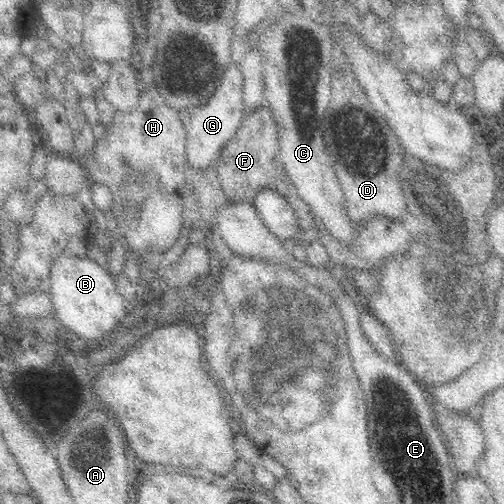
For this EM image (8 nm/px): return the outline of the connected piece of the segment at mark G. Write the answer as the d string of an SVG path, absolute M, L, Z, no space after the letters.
M231 64L224 70L220 84L216 86L214 92L208 97L204 104L201 104L190 118L190 128L188 128L188 140L186 140L186 154L190 164L204 168L208 164L212 164L220 150L224 148L224 144L234 136L234 132L238 130L242 118L244 118L242 108L242 77L240 75L239 64Z

